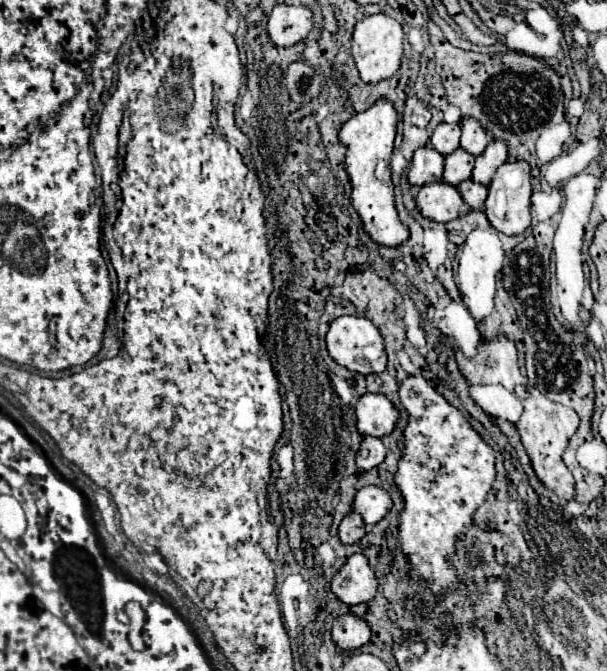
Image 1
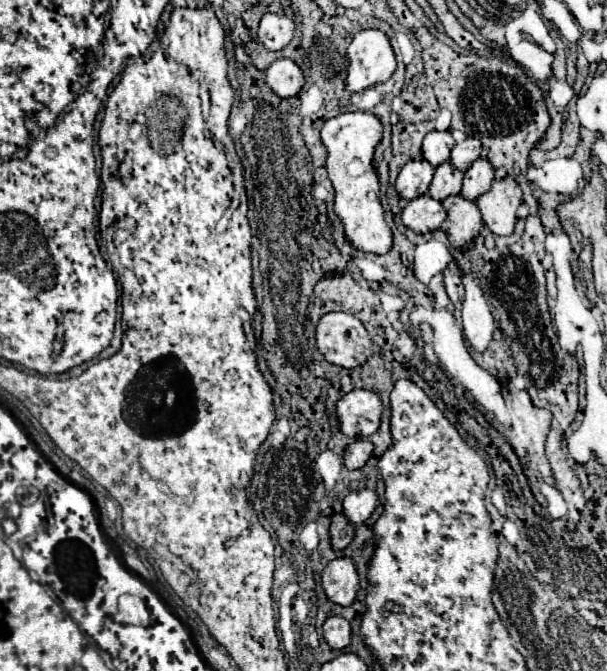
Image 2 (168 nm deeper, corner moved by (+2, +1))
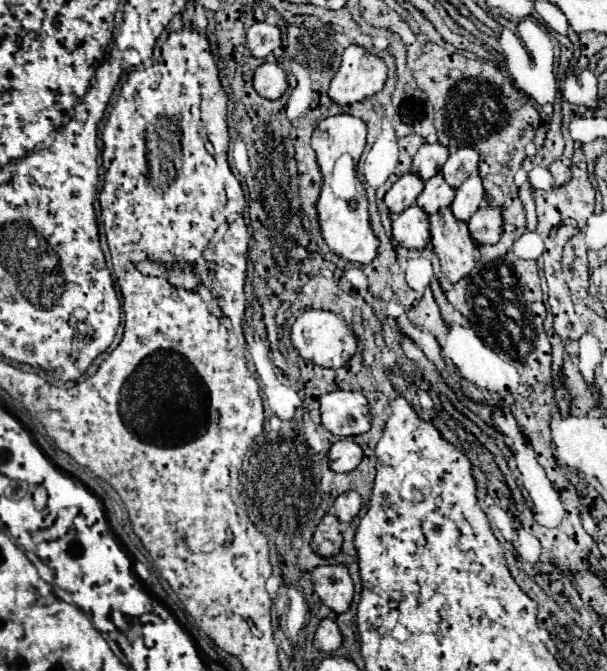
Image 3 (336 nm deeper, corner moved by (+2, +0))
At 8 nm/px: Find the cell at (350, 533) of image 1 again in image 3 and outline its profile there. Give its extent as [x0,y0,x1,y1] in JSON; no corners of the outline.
[312,514,342,554]

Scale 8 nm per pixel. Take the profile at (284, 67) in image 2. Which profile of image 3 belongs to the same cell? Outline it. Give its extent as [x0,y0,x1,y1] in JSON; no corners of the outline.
[252,62,288,100]

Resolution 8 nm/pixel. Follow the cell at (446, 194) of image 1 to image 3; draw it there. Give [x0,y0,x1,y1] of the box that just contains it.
[392,204,430,250]

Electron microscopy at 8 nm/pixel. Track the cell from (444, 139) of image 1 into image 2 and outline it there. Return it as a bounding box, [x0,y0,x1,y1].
[422,131,454,167]

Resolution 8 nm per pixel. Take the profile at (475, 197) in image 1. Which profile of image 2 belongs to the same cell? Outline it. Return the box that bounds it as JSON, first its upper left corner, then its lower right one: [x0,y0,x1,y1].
[442,195,484,247]

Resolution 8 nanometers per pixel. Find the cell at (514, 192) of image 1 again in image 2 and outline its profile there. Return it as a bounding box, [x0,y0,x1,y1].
[476,177,522,235]

